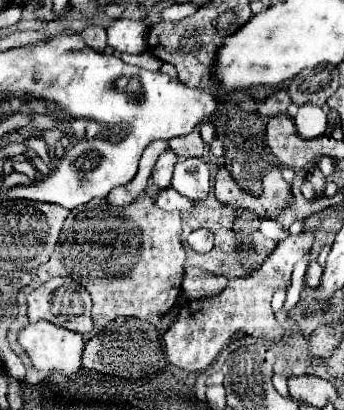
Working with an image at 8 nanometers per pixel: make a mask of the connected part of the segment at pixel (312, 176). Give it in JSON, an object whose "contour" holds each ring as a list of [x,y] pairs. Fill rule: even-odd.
{"contour":[[[313,166],[311,170],[309,170],[309,174],[307,174],[307,180],[315,186],[315,190],[317,190],[317,196],[315,196],[315,200],[321,196],[321,190],[323,190],[323,184],[325,184],[325,180],[323,180],[323,174],[321,174],[321,170],[317,168],[317,166]]]}

